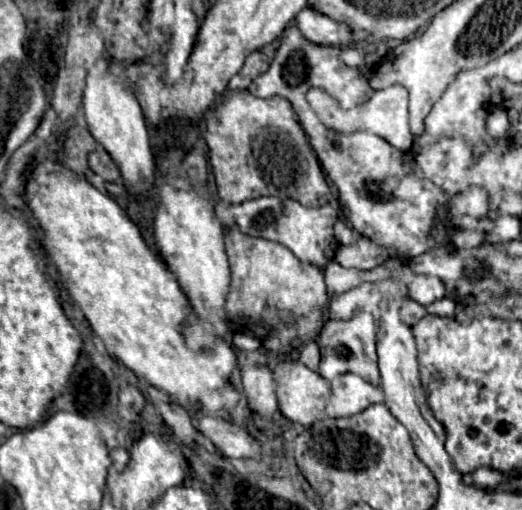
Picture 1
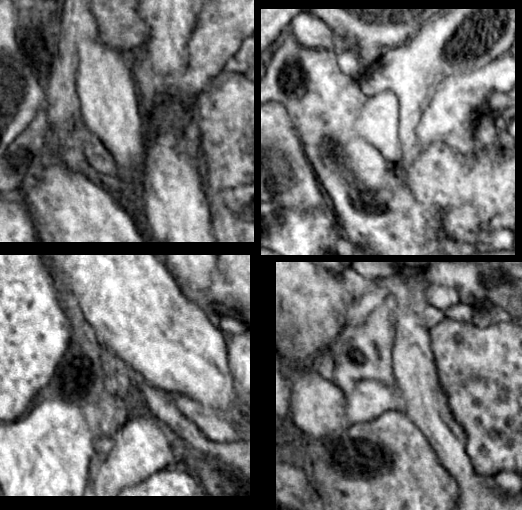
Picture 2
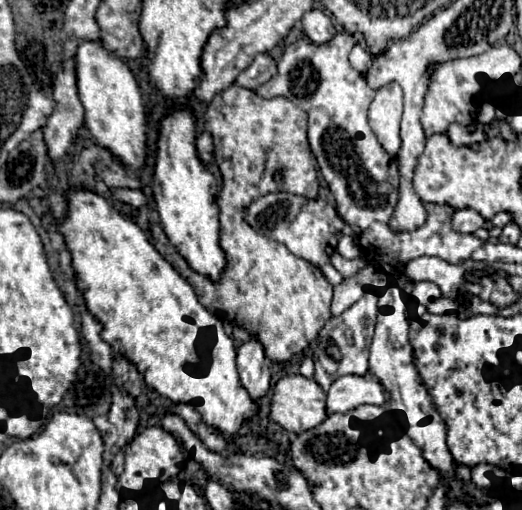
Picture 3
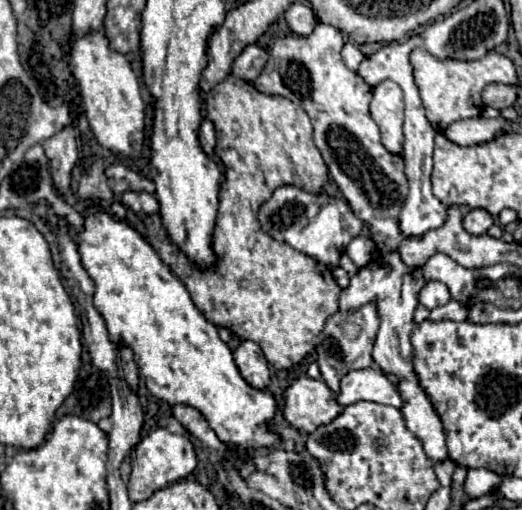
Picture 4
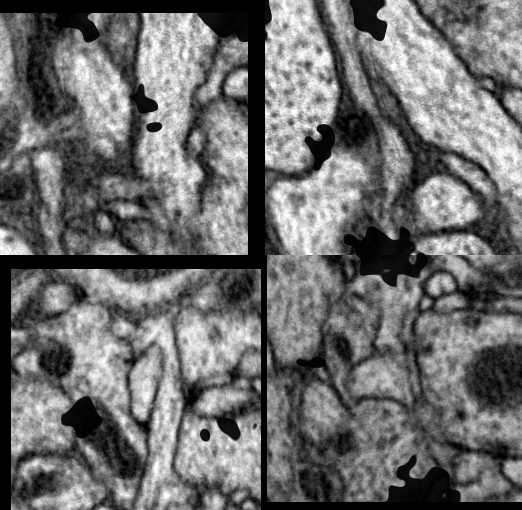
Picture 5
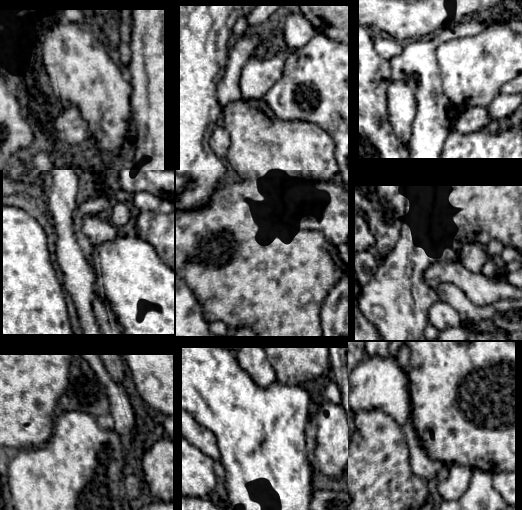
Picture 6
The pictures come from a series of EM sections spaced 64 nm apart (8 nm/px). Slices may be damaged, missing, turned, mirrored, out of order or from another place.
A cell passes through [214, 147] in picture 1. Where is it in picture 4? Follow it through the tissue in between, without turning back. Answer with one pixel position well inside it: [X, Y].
[263, 292]

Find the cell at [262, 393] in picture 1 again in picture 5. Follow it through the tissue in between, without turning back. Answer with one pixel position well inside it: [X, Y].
[521, 106]

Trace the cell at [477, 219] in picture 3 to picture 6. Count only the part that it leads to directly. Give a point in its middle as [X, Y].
[472, 255]

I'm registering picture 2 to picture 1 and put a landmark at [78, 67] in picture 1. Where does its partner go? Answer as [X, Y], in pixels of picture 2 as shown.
[72, 55]

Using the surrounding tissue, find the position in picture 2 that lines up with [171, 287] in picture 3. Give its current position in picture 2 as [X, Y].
[153, 278]

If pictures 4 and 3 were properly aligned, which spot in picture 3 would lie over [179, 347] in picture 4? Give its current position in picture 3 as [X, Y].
[181, 341]

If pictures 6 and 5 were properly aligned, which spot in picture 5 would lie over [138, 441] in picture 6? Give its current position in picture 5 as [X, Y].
[410, 174]

